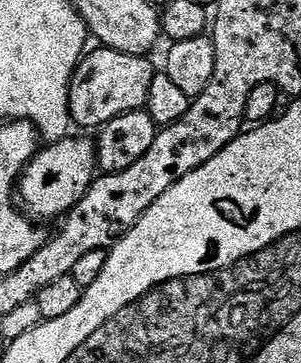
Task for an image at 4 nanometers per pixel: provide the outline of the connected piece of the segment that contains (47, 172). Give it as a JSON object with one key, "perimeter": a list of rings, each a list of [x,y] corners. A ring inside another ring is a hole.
{"perimeter":[[[68,136],[59,142],[52,142],[42,147],[34,160],[23,170],[23,174],[17,183],[17,190],[20,201],[25,202],[26,213],[32,219],[43,220],[39,218],[56,218],[62,219],[75,207],[81,199],[84,198],[85,192],[88,191],[94,182],[98,173],[98,145],[91,139],[75,138]]]}

